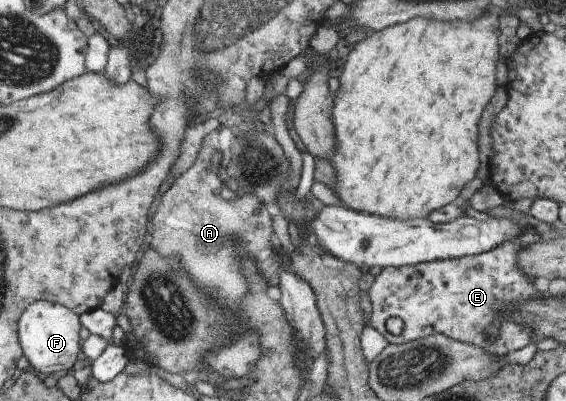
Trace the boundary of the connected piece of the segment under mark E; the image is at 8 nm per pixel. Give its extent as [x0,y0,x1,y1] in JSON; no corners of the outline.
[368,240,546,356]

